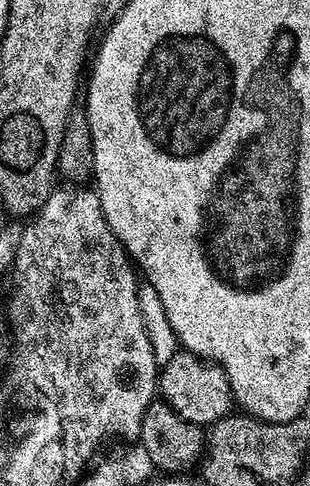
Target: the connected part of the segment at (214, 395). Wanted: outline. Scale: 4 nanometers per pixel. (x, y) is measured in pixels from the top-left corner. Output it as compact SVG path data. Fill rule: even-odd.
M179 352L158 370L158 394L170 409L182 420L192 421L201 428L208 428L211 422L229 417L228 409L233 409L234 395L224 369L195 354Z

